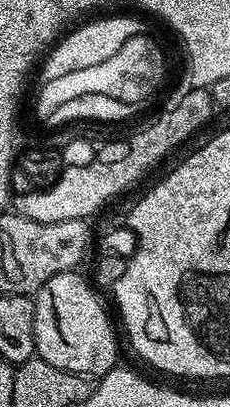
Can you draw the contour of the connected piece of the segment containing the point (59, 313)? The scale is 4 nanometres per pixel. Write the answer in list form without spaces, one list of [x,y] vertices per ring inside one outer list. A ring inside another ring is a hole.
[[[78,270],[57,273],[57,277],[49,277],[40,291],[35,292],[35,350],[38,358],[49,361],[57,369],[102,377],[116,367],[119,347],[96,288],[79,274]]]

